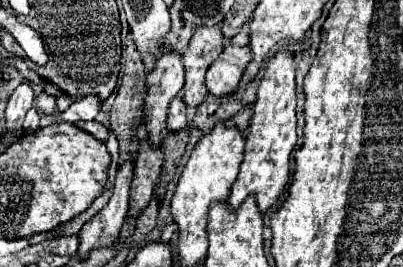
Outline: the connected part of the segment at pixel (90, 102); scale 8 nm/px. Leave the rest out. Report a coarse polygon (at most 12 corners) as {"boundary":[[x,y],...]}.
{"boundary":[[96,96],[70,104],[56,122],[94,120],[102,108]]}

